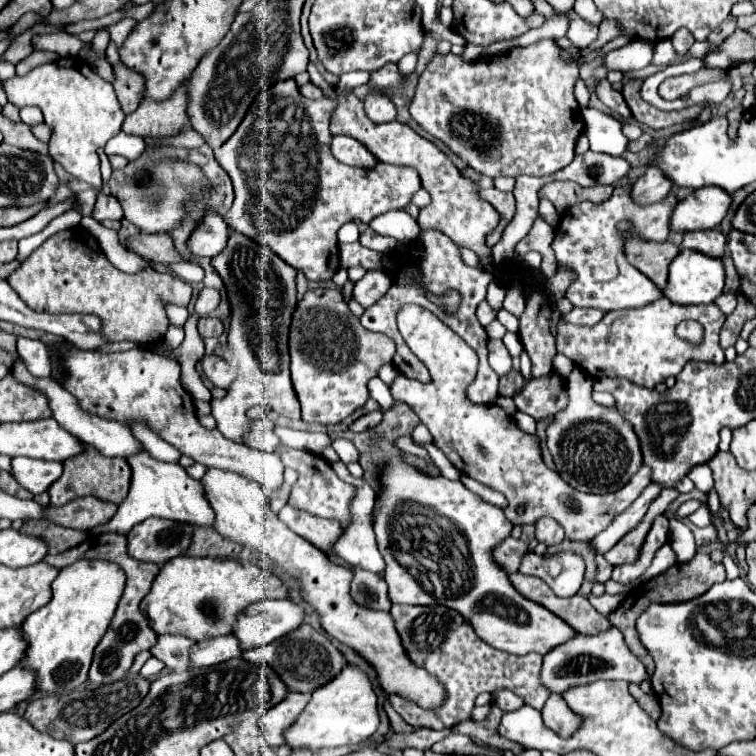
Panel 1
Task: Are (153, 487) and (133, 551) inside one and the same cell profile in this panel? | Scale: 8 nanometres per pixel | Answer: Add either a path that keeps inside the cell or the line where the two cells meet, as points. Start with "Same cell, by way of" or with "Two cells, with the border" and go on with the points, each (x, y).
Two cells, with the border (126, 535), (138, 523), (151, 518), (189, 523), (195, 528)

